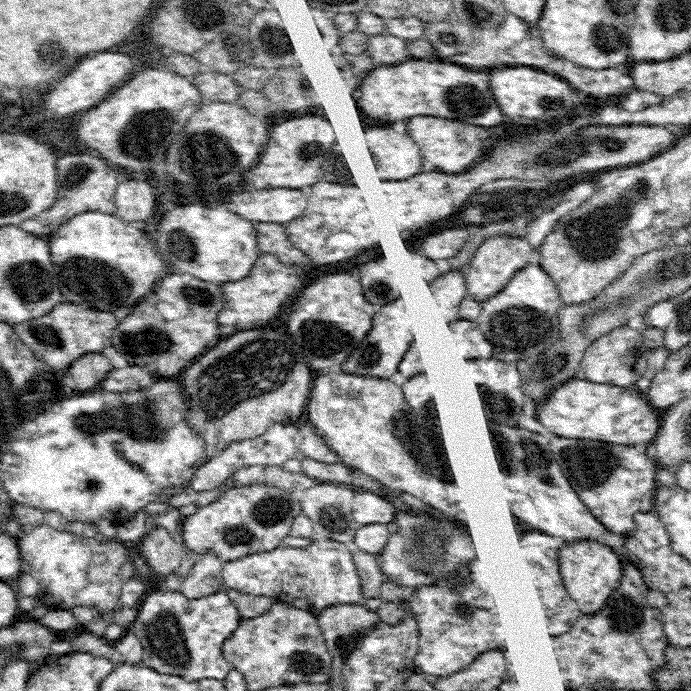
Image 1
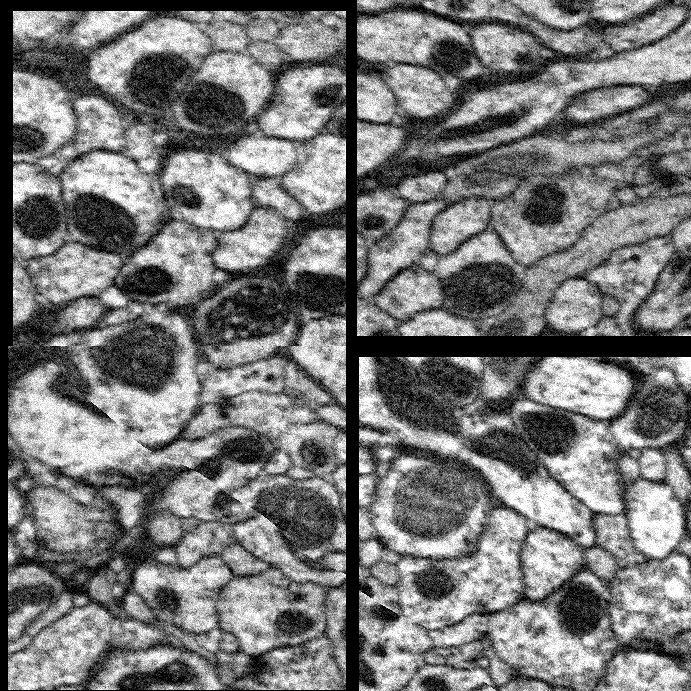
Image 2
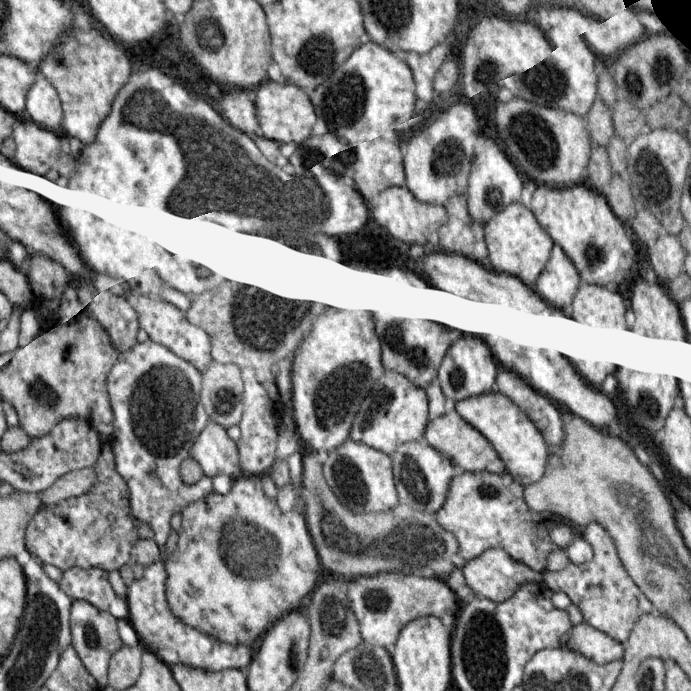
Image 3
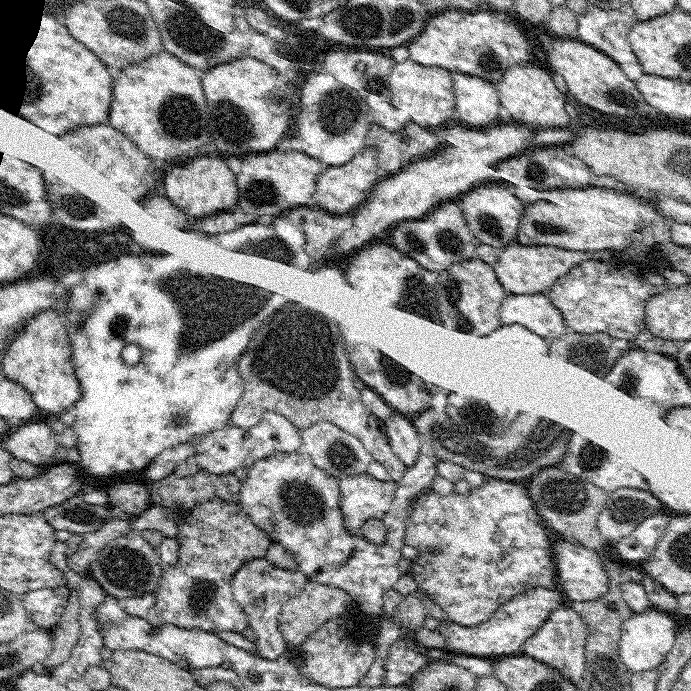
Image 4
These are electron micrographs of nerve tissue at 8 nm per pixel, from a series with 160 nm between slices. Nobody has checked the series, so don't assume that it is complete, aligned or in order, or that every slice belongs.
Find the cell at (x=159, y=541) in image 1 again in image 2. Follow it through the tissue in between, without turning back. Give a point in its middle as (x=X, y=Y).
(x=165, y=530)

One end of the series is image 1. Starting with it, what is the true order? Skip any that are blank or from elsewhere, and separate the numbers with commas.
1, 2, 3, 4

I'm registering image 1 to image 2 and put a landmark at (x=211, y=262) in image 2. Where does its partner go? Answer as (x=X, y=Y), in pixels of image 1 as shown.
(x=220, y=320)

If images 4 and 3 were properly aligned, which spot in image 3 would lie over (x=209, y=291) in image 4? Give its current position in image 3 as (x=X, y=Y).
(x=233, y=187)

